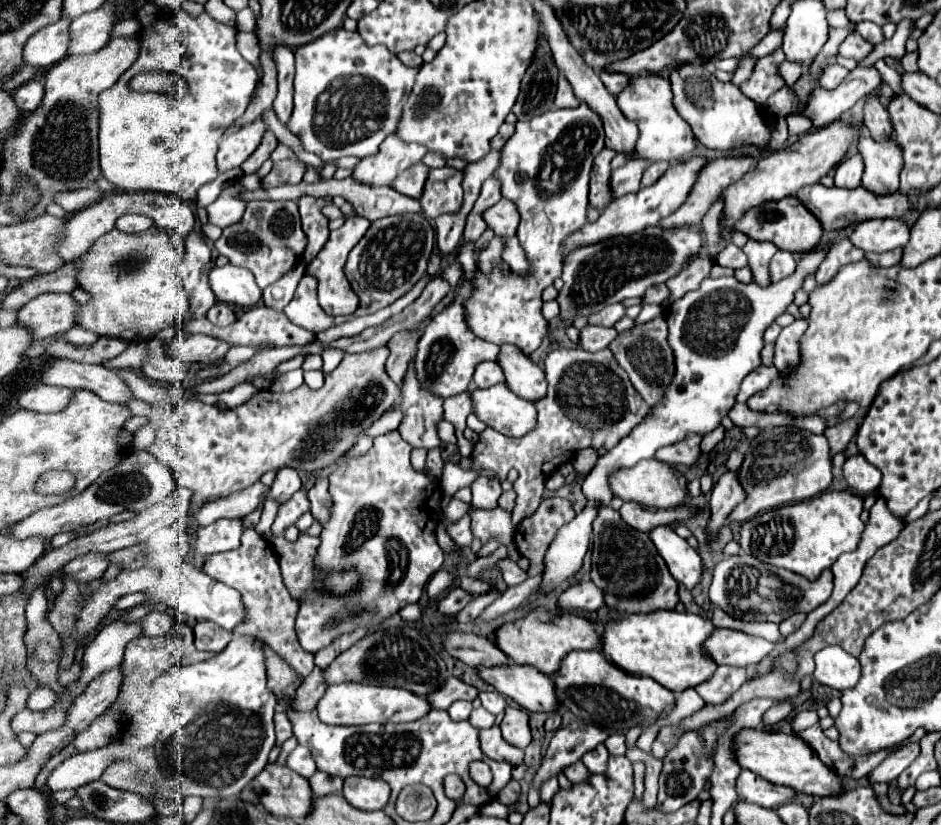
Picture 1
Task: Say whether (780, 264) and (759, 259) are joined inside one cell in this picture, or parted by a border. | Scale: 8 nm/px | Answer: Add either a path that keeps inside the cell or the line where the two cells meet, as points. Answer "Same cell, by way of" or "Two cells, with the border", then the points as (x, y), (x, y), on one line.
Two cells, with the border (770, 284), (769, 265), (771, 259), (773, 258), (773, 255), (775, 255), (775, 253), (777, 253), (778, 250)

